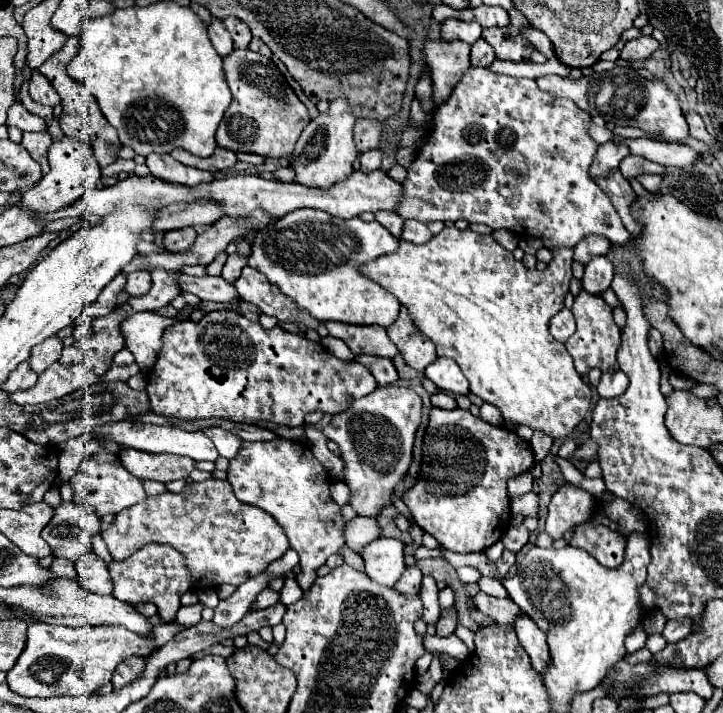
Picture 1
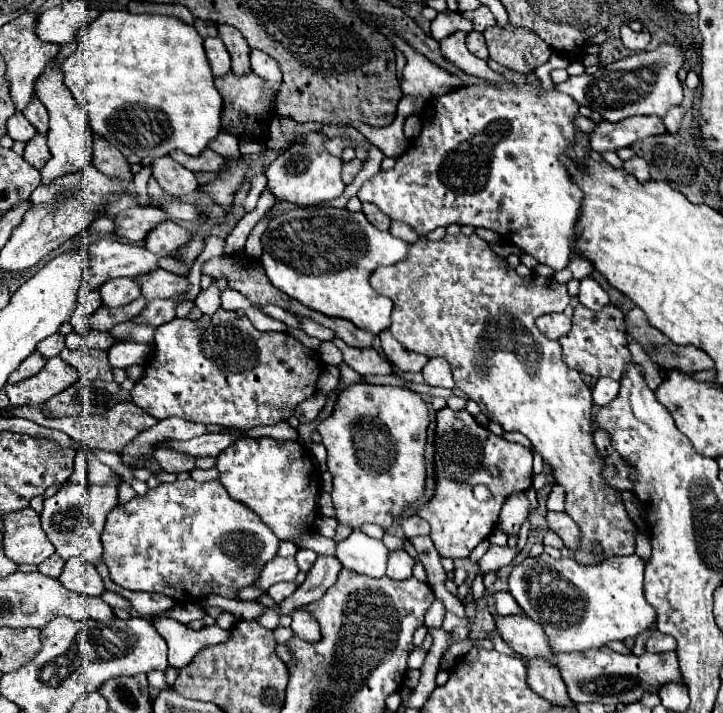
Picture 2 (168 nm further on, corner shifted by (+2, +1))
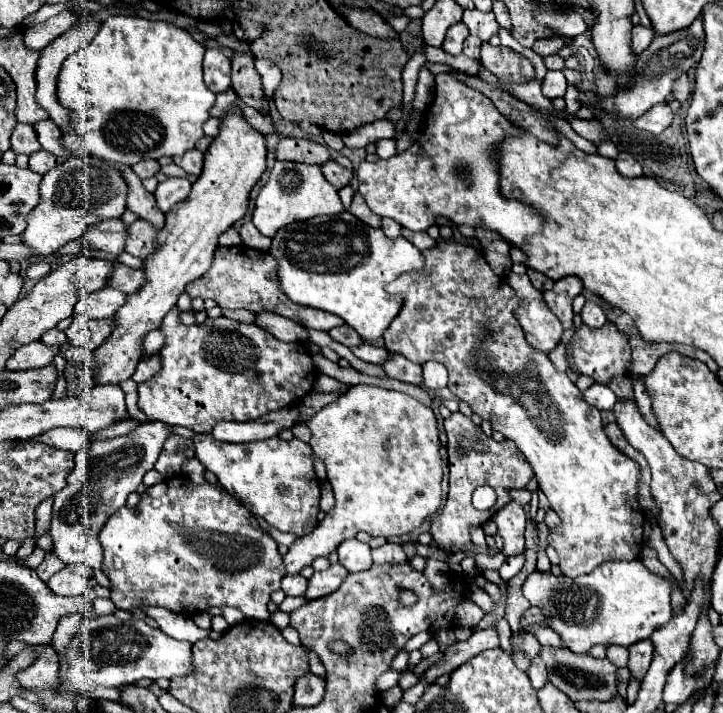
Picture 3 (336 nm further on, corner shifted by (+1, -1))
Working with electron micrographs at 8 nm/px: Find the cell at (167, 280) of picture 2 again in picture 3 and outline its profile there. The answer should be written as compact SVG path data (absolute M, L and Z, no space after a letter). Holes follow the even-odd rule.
M123 264L115 266L115 274L111 274L111 282L107 282L107 286L115 286L117 290L123 290L125 294L139 290L143 284L145 284L143 272L123 266Z

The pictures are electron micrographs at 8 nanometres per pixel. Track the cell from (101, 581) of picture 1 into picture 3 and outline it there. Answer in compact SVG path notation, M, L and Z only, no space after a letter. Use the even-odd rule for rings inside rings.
M67 564L47 582L47 586L59 596L79 596L91 590L95 584L97 582L93 578L91 568L83 564Z

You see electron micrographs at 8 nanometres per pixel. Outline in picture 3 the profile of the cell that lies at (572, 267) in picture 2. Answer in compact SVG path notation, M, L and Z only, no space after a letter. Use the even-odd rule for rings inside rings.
M565 276L561 280L555 282L555 286L547 292L543 292L545 304L549 306L549 310L561 320L563 330L571 328L573 324L573 310L571 310L571 302L575 296L579 296L583 292L581 280L575 276Z

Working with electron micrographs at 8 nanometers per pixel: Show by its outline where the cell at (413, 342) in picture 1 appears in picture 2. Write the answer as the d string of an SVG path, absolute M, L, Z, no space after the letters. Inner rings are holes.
M384 330L378 336L382 340L382 348L384 348L386 356L402 372L420 372L424 368L424 364L430 360L430 358L426 358L422 354L416 354L416 352L406 350L398 340L394 340L394 336L392 336L390 330Z

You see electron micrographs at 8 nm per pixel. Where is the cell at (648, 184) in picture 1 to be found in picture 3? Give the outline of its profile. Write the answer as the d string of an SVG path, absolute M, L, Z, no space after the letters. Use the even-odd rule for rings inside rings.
M621 152L619 158L615 158L615 168L617 168L619 174L623 174L623 176L631 176L631 178L643 174L639 162L637 162L631 154L627 154L627 152Z

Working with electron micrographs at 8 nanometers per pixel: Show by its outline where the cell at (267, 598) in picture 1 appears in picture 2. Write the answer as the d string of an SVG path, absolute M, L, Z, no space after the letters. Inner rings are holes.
M278 582L278 584L274 584L274 586L268 588L268 594L270 594L270 598L278 604L278 602L282 602L284 598L288 598L294 590L296 590L296 584L294 584L294 582Z

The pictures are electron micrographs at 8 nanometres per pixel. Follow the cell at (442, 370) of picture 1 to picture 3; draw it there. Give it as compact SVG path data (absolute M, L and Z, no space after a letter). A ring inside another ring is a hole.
M439 362L423 364L423 386L429 390L439 390L447 386L447 370Z

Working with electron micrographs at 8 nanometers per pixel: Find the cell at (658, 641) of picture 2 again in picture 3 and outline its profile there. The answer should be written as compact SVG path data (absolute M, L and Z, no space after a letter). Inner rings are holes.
M649 640L635 642L635 646L629 648L629 664L627 664L627 668L631 670L631 676L635 680L643 682L643 678L645 678L645 674L649 670L651 658L653 658L653 644Z

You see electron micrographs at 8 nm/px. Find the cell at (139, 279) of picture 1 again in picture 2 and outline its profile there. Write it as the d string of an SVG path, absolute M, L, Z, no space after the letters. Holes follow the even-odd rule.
M112 278L100 286L100 294L102 304L116 308L136 300L140 296L140 284L130 278Z

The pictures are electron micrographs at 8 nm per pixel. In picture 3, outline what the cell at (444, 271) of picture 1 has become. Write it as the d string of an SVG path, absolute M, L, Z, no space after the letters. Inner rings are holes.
M443 240L437 242L435 248L425 250L423 256L423 270L403 274L385 286L389 294L401 294L405 300L401 312L383 334L385 348L403 354L415 364L427 360L441 362L449 370L447 388L453 396L467 402L475 414L491 422L493 430L519 446L533 468L539 490L547 496L551 510L561 518L561 524L555 530L549 530L547 542L557 550L559 566L565 576L577 578L589 574L605 560L637 560L643 548L645 520L637 502L637 482L641 476L639 464L615 450L603 432L599 410L583 400L579 388L565 372L555 370L547 352L539 352L525 342L523 330L513 316L513 310L519 308L521 302L505 278L489 268L483 256L471 246Z

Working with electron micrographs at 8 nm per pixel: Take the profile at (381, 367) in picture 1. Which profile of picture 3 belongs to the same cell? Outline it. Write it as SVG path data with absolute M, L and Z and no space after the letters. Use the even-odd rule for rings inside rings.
M367 342L351 348L351 352L353 352L357 358L361 358L361 360L365 360L365 362L371 362L371 364L383 364L383 362L387 360L387 350L385 350L385 348L375 346L375 344L367 344Z

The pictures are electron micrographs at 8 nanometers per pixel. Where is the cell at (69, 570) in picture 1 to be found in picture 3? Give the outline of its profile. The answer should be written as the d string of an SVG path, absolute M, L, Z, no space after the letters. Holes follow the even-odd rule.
M47 554L45 560L37 566L37 574L39 574L41 580L47 582L47 580L49 580L55 572L59 572L63 566L65 566L65 564L63 564L55 554Z

